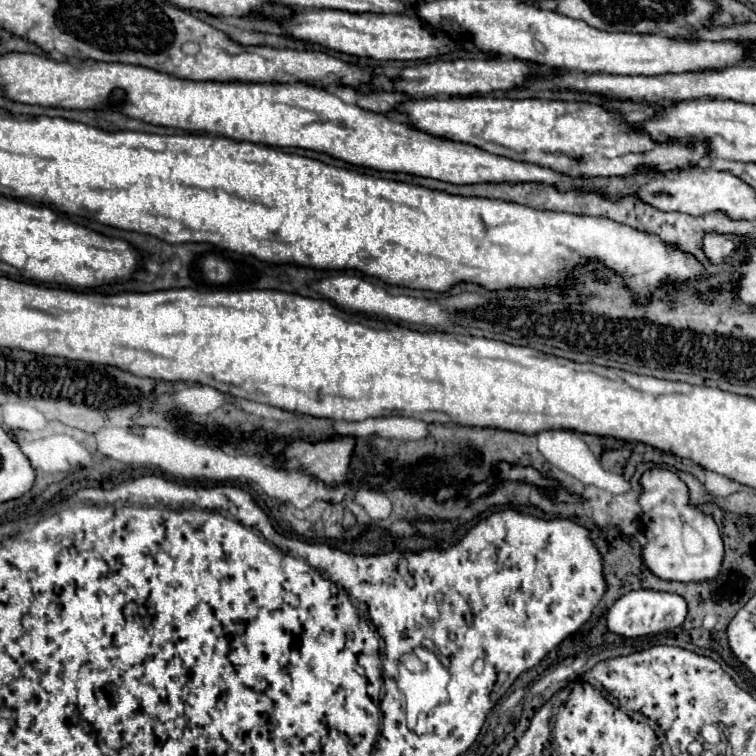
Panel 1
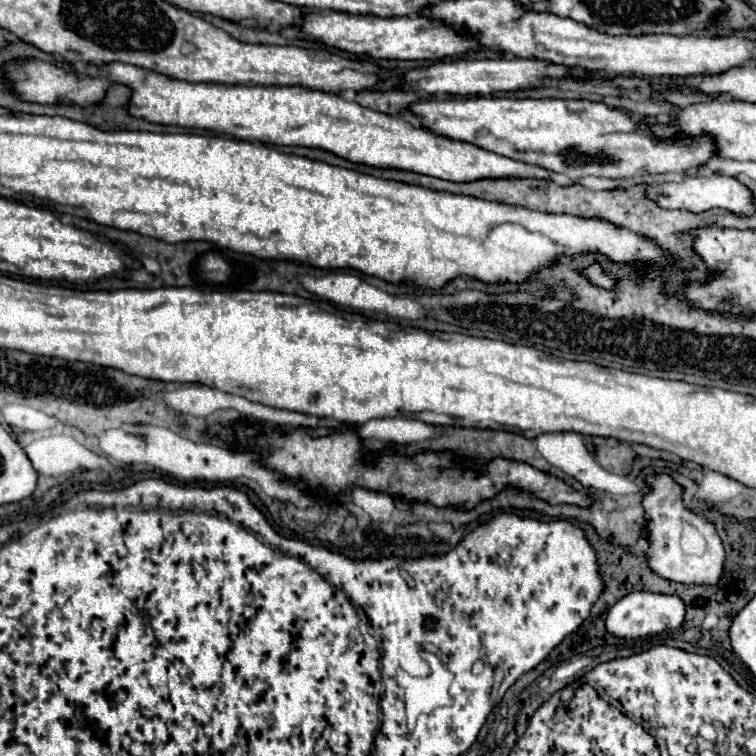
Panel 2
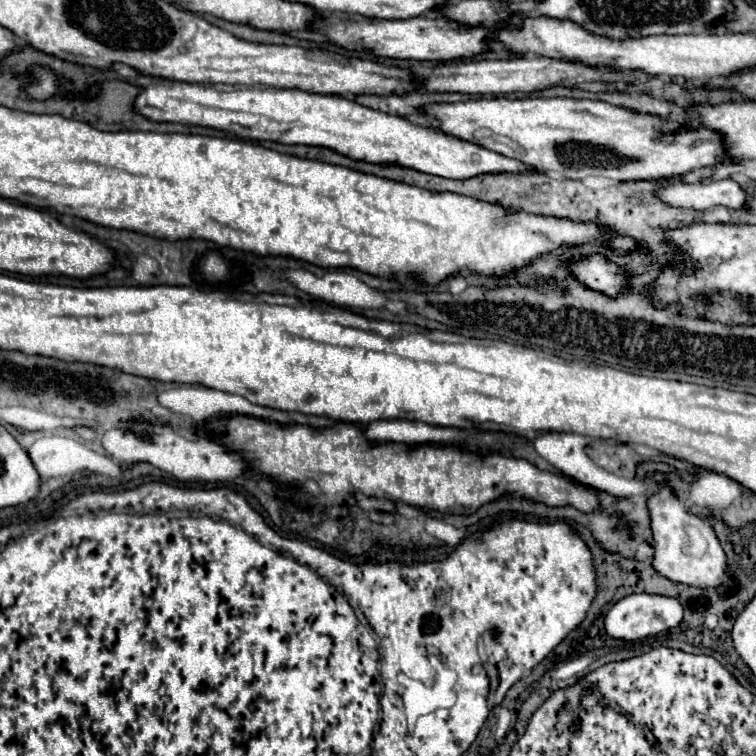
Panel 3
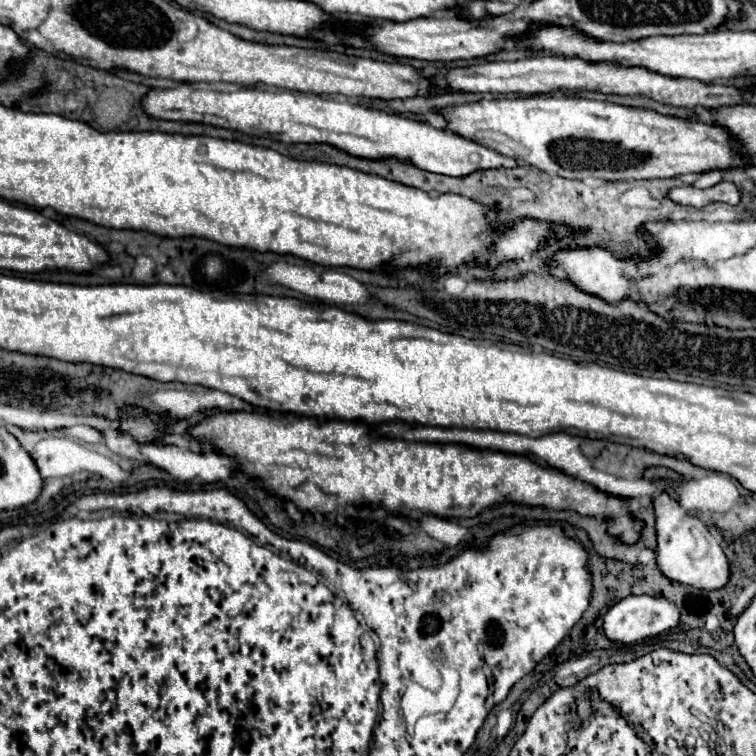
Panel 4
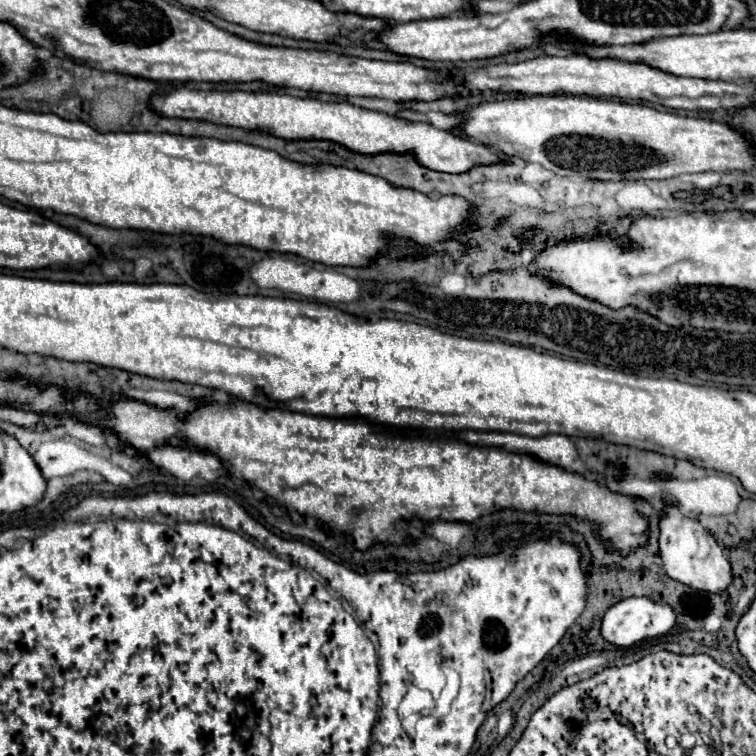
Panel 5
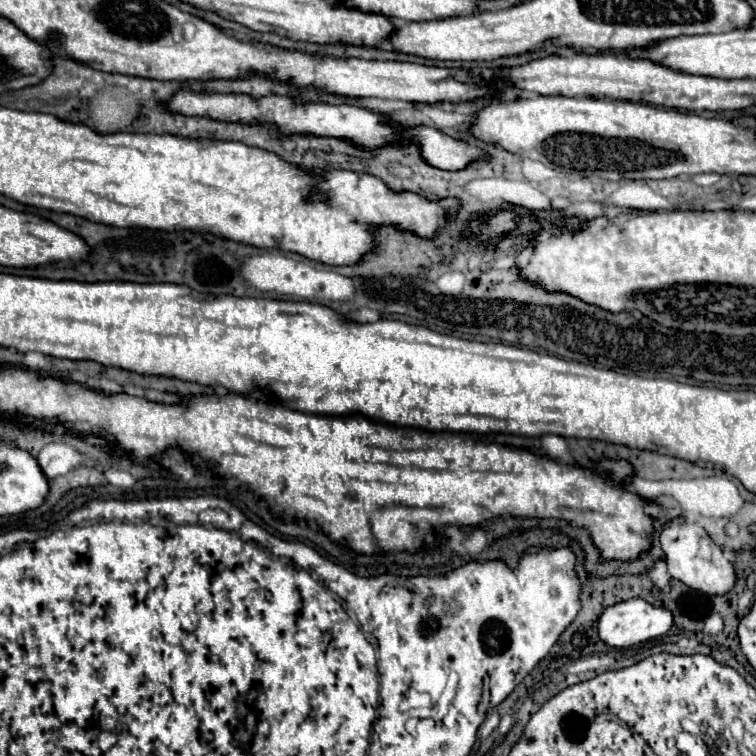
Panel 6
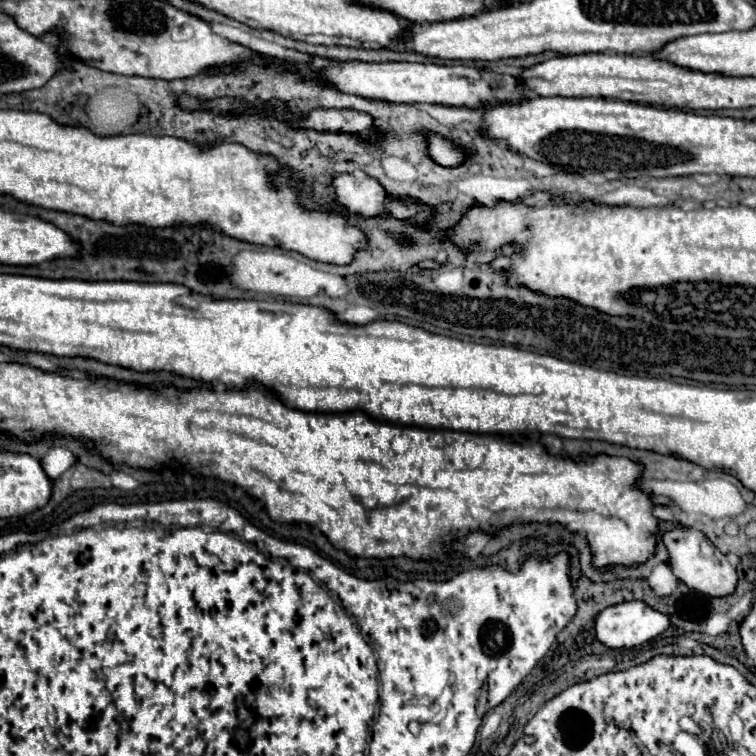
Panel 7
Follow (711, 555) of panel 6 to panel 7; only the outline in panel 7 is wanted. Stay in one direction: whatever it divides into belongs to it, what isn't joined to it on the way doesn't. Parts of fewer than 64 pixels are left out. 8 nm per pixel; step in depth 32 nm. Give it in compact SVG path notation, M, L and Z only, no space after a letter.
M676 528L672 532L664 534L664 544L670 552L670 570L690 588L706 594L706 596L714 596L714 598L722 598L722 596L730 596L736 586L738 586L738 574L736 568L726 560L726 556L696 528Z

